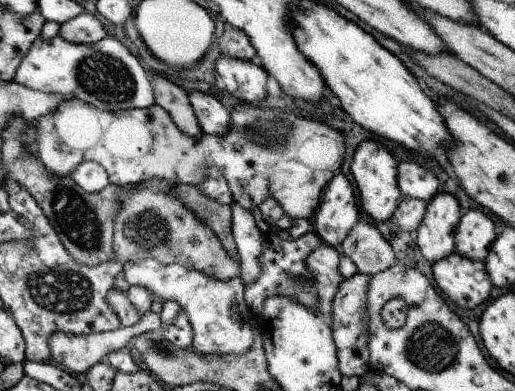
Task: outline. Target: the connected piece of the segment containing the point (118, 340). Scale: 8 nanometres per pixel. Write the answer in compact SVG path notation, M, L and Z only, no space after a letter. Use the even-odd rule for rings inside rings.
M149 311L142 315L137 324L131 325L130 327L120 327L114 331L86 335L55 331L53 336L49 338L51 359L58 362L60 366L64 366L69 372L86 372L99 363L103 356L107 356L109 353L125 348L132 338L148 333L149 331L159 332L160 329L161 319L159 314Z

